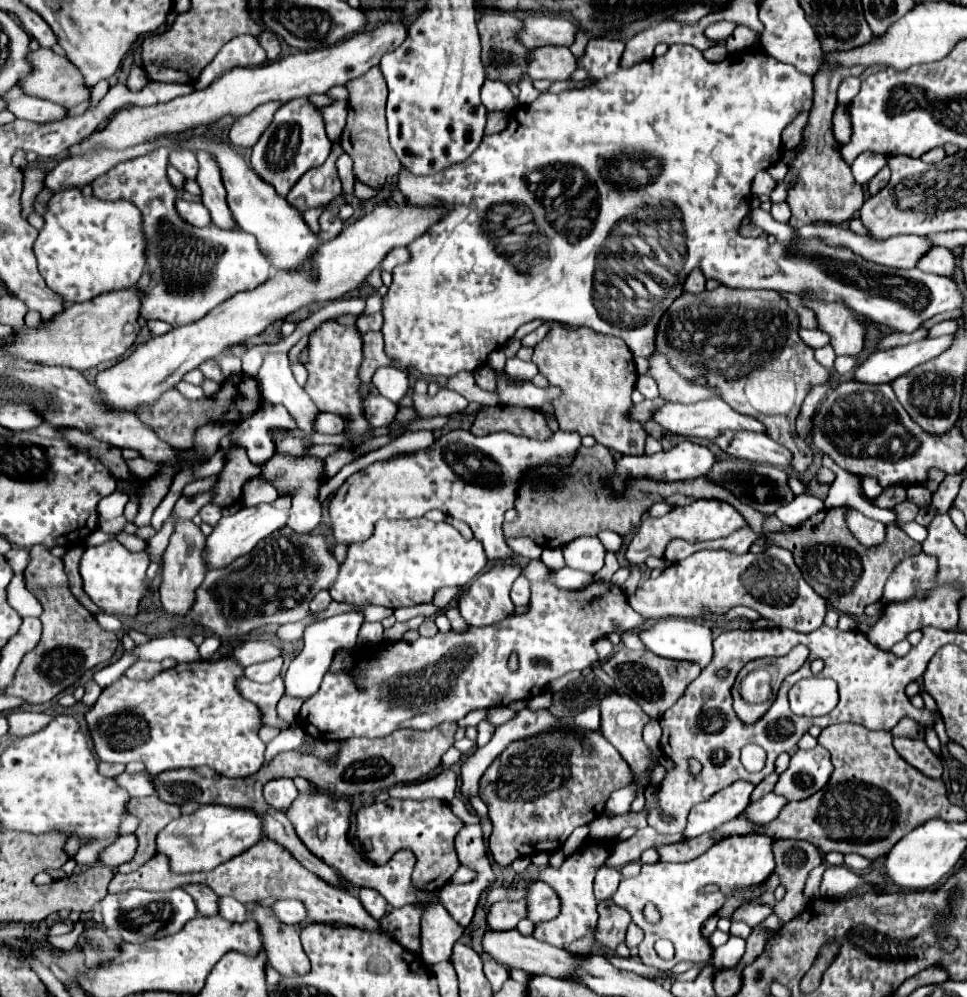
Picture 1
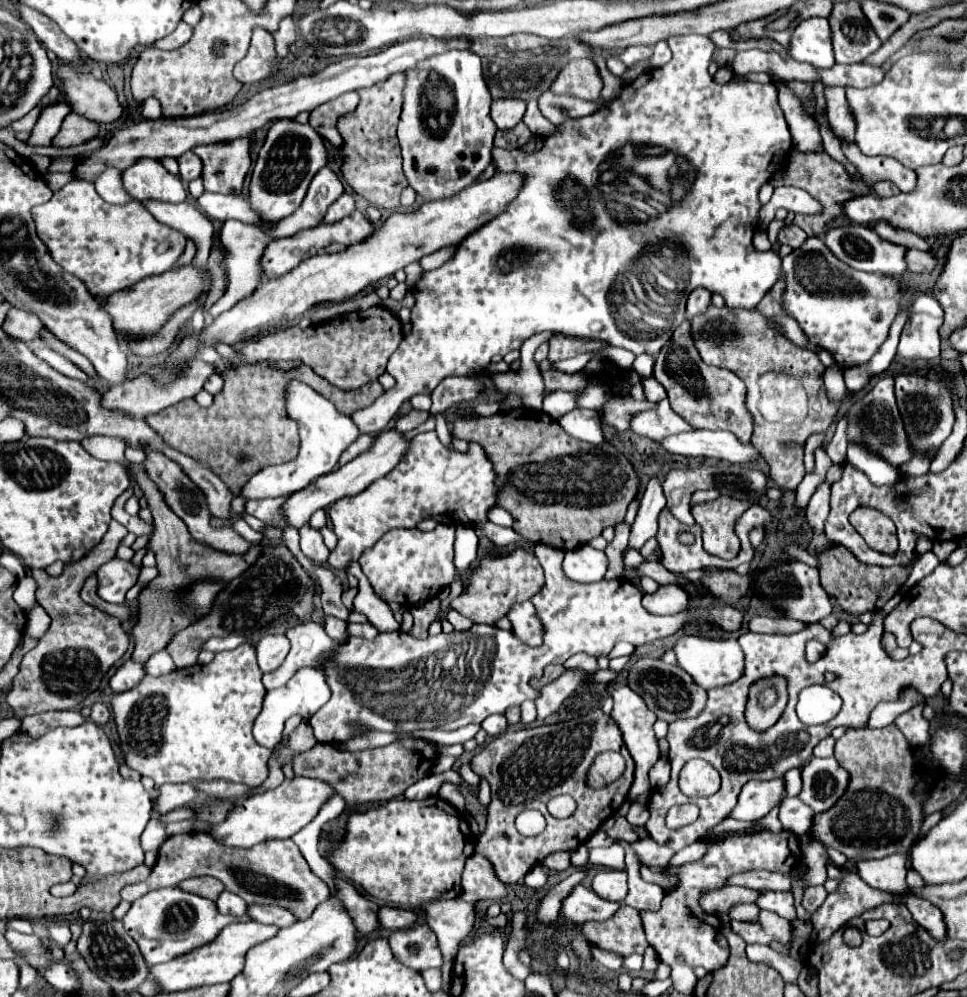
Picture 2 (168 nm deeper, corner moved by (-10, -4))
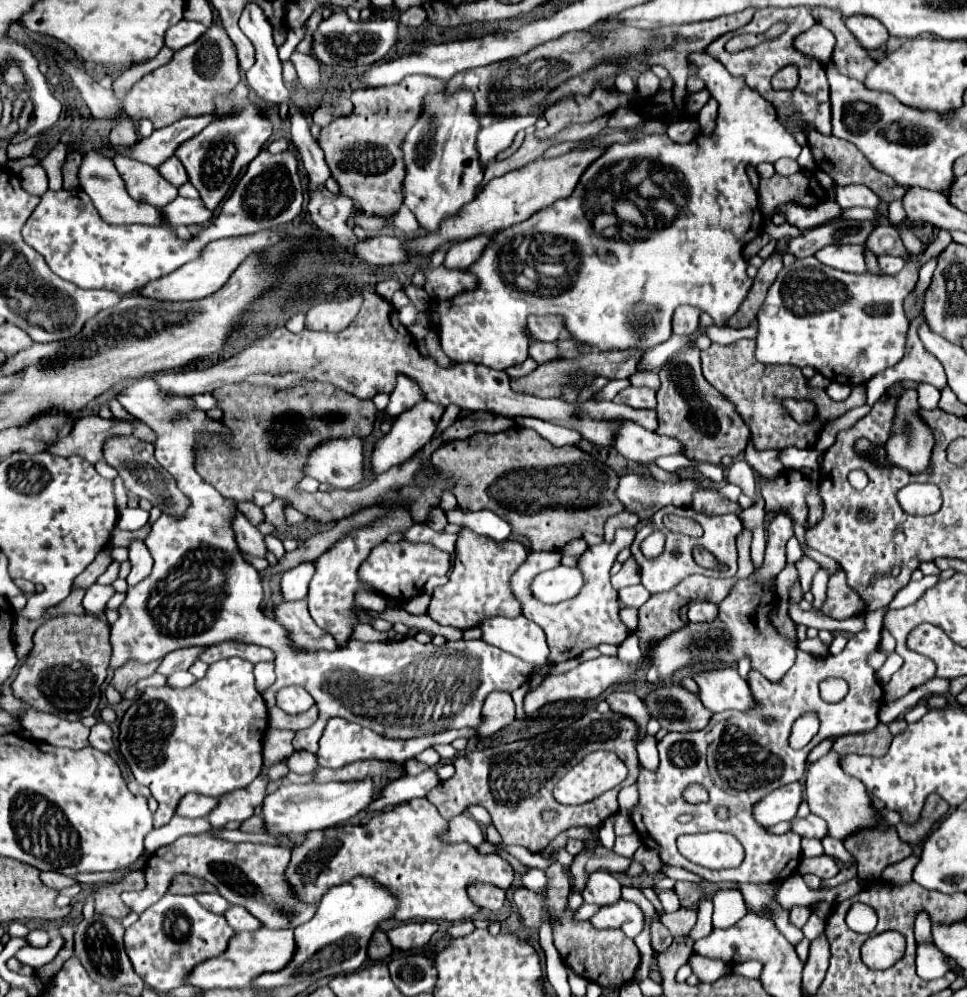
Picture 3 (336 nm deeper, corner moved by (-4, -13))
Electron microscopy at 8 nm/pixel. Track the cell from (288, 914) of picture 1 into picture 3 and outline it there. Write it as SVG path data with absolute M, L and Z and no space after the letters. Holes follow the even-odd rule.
M229 907L223 917L227 919L227 923L235 929L235 933L241 931L255 931L261 927L261 923L257 923L257 919L253 919L253 915L249 915L249 911L245 911L243 907Z

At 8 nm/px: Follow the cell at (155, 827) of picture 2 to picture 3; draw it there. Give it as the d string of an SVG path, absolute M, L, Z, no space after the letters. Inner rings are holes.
M239 657L221 659L209 665L207 675L187 689L171 689L167 685L159 689L145 689L145 693L127 709L121 721L119 745L137 783L149 787L159 803L155 827L169 823L179 801L191 791L221 797L229 791L247 787L263 767L263 737L267 727L267 705L261 693L255 689L253 665Z

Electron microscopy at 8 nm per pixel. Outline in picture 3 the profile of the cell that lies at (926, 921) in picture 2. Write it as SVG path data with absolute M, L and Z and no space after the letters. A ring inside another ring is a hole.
M919 945L917 947L917 975L925 981L933 981L943 977L949 971L945 955L937 951L935 945Z

